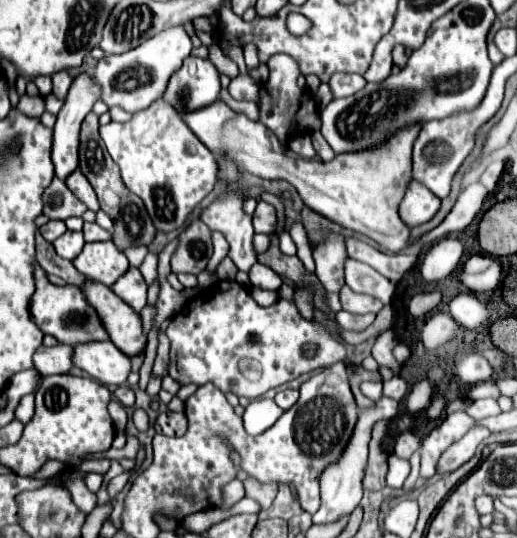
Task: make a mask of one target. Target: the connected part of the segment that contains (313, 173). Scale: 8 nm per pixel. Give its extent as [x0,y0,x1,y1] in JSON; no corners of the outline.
[182,99,420,253]

